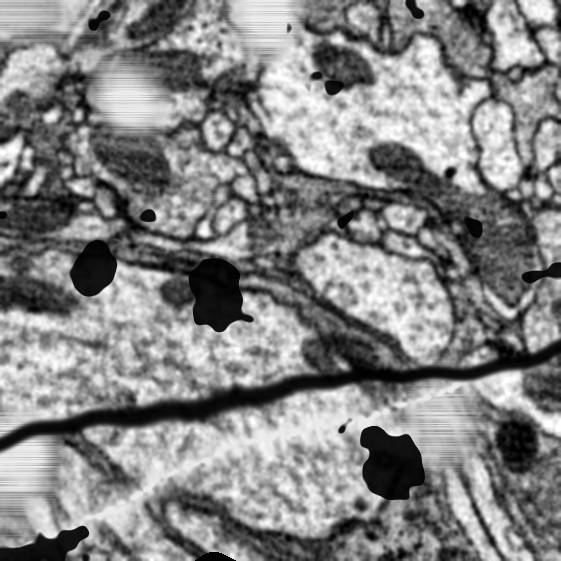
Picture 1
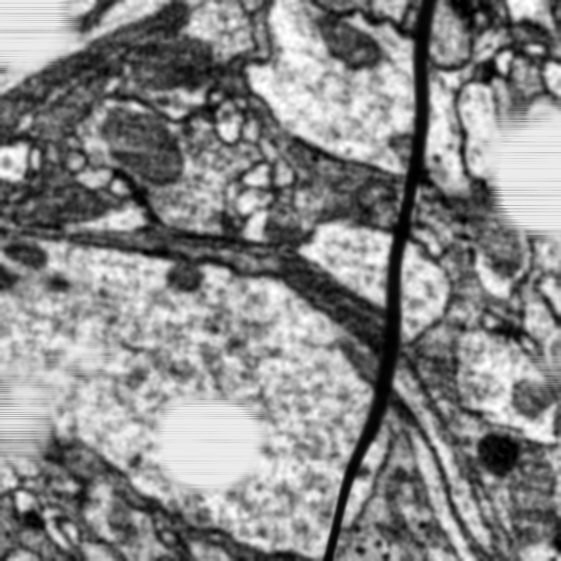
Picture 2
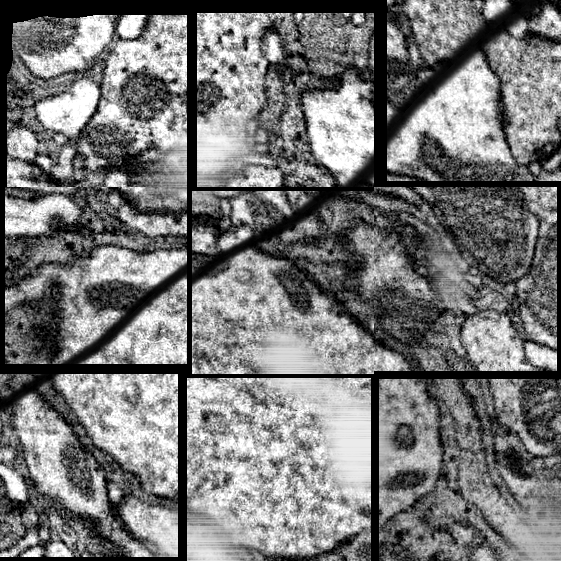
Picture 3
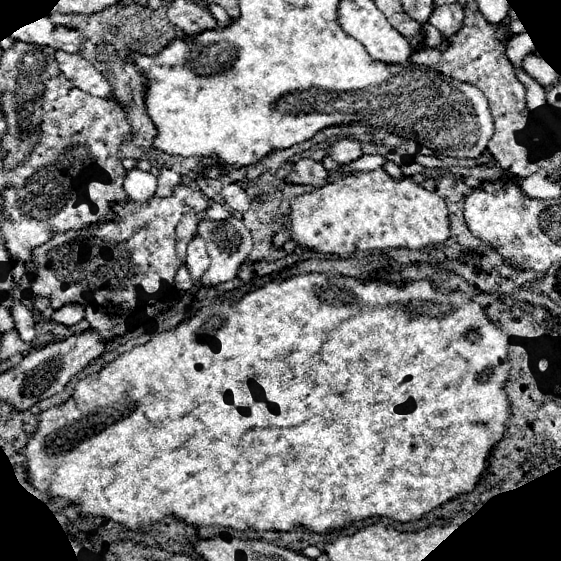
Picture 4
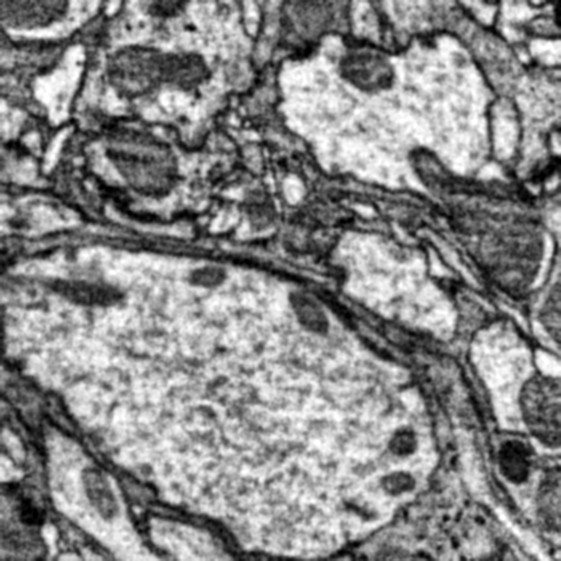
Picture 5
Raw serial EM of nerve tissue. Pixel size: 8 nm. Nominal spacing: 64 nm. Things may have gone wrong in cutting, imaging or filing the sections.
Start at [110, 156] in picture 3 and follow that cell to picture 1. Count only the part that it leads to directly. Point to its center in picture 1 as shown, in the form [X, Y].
[170, 84]

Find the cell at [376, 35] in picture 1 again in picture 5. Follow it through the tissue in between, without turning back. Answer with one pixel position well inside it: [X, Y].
[365, 23]

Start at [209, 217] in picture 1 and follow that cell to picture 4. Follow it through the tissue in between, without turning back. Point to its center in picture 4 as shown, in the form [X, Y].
[184, 280]

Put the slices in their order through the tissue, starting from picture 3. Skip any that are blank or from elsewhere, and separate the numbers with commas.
3, 5, 4, 1, 2

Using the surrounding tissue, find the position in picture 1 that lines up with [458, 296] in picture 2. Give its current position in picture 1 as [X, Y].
[466, 317]

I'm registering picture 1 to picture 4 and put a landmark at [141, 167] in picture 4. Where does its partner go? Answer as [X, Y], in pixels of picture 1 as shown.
[231, 117]

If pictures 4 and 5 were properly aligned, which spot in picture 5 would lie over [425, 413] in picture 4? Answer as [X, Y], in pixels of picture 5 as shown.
[317, 473]

